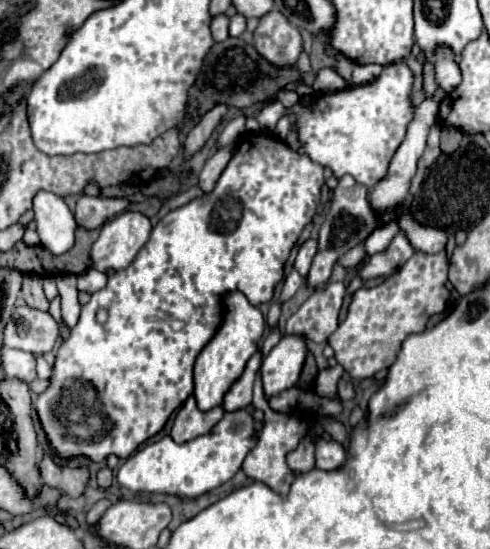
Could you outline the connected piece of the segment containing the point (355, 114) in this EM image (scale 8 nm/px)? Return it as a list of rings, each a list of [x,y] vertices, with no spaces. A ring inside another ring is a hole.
[[[394,62],[384,66],[382,74],[370,84],[352,86],[330,94],[316,94],[310,108],[296,104],[290,110],[284,110],[276,98],[262,108],[258,122],[264,132],[270,132],[276,128],[276,122],[282,114],[296,112],[296,126],[304,144],[300,152],[308,154],[314,162],[332,168],[336,178],[350,174],[356,182],[372,188],[380,178],[384,178],[390,158],[400,146],[406,126],[412,120],[414,108],[408,100],[410,88],[410,68],[404,62]]]

